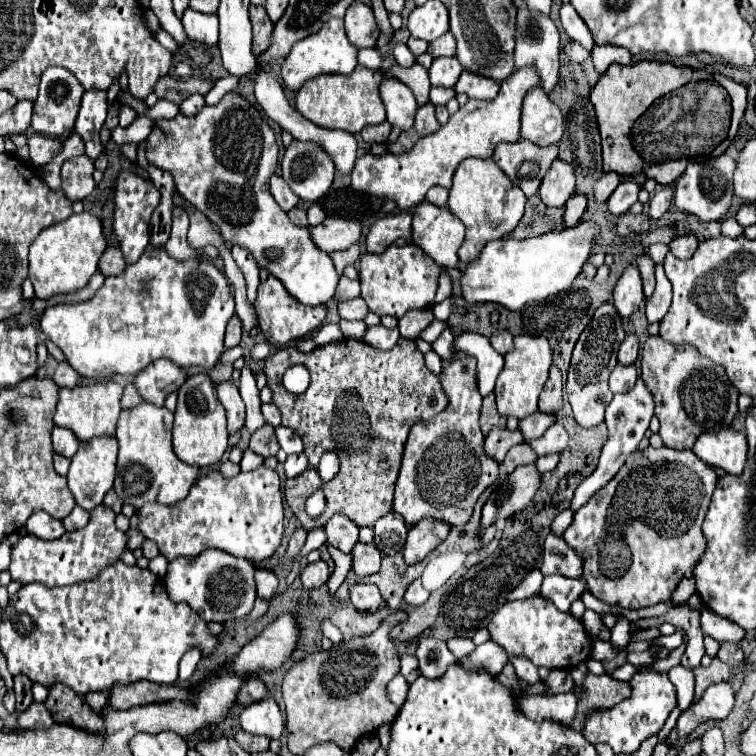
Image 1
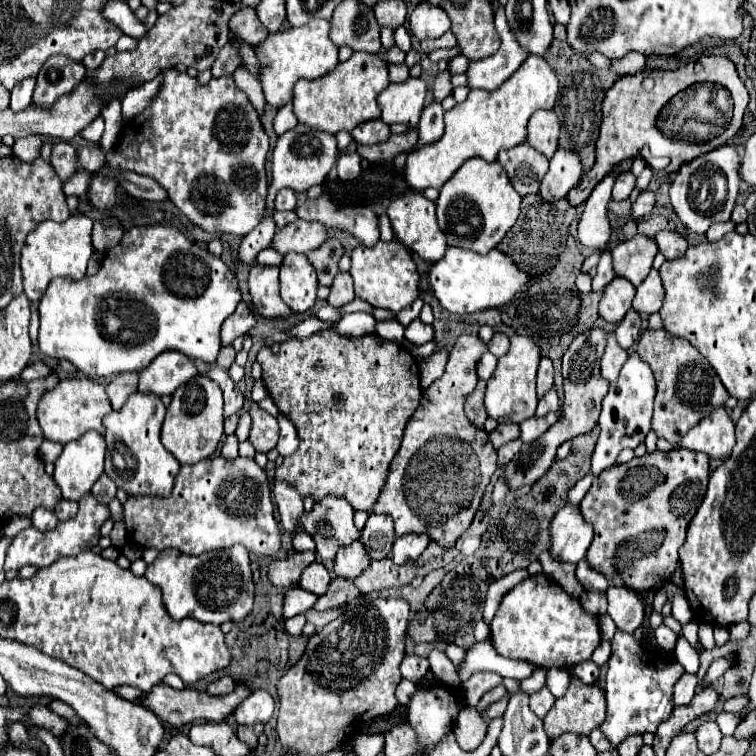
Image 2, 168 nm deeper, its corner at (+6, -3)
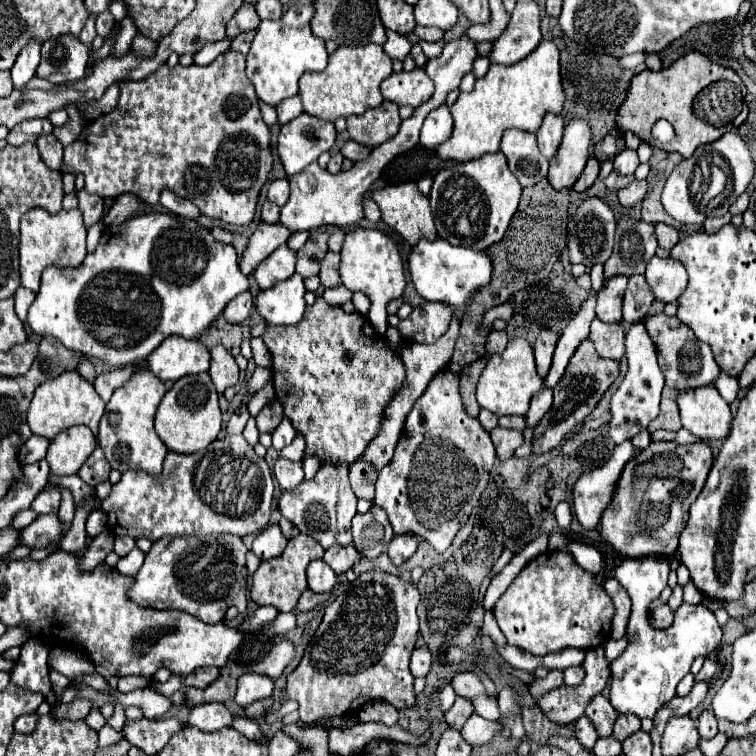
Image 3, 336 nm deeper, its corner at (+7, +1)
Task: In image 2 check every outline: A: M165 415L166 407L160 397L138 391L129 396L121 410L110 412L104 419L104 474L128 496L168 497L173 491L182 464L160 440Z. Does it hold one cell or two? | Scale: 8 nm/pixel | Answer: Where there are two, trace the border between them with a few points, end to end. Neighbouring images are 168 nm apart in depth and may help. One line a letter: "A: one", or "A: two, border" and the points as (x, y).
A: one

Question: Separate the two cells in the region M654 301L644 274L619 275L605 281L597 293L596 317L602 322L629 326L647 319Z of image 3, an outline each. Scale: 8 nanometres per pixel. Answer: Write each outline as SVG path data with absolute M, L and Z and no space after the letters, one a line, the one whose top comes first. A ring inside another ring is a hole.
M644 274L629 276L623 296L623 324L629 326L647 319L654 301Z
M616 276L605 281L597 293L596 317L606 323L623 323L623 296L627 288L628 277Z

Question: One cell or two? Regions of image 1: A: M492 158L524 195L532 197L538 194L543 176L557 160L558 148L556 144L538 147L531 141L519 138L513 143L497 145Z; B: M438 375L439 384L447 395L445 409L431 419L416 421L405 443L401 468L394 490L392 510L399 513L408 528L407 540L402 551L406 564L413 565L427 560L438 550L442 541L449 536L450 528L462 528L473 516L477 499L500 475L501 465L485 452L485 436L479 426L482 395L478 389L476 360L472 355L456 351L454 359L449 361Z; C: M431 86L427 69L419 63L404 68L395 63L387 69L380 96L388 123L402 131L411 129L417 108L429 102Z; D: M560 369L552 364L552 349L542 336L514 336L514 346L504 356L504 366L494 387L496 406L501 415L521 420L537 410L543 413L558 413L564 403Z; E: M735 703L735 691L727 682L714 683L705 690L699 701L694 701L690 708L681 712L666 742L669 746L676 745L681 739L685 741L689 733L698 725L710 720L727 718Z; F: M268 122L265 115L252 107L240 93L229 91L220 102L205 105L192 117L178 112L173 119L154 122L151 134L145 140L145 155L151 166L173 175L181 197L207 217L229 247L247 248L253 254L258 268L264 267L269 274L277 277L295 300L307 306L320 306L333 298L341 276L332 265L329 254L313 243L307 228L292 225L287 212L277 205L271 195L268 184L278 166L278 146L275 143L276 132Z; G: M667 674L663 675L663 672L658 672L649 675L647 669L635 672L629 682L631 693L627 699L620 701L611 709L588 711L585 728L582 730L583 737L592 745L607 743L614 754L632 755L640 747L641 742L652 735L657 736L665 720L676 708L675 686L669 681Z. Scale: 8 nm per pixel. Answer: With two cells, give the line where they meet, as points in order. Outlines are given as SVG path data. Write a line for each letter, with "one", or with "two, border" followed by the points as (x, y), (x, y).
A: one
B: two, border (450, 527), (442, 520), (426, 517), (418, 520), (408, 528)
C: two, border (384, 78), (391, 77), (400, 80), (411, 91), (420, 105)
D: two, border (552, 364), (548, 368), (546, 380), (538, 396), (538, 409)
E: one
F: one
G: one

